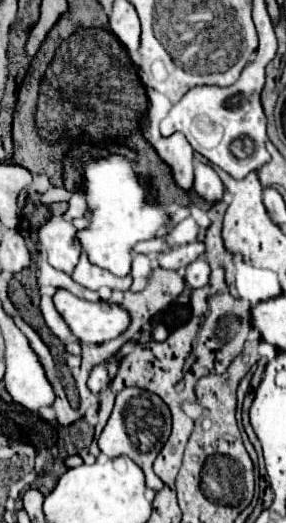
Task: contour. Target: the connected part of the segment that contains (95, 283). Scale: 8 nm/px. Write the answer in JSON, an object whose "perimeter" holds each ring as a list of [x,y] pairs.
{"perimeter":[[[81,255],[73,275],[71,275],[79,285],[99,291],[101,287],[109,287],[109,289],[119,289],[119,291],[127,291],[131,287],[131,277],[115,277],[111,273],[107,273],[105,269],[99,269],[97,265],[91,265],[89,259],[85,255]]]}

